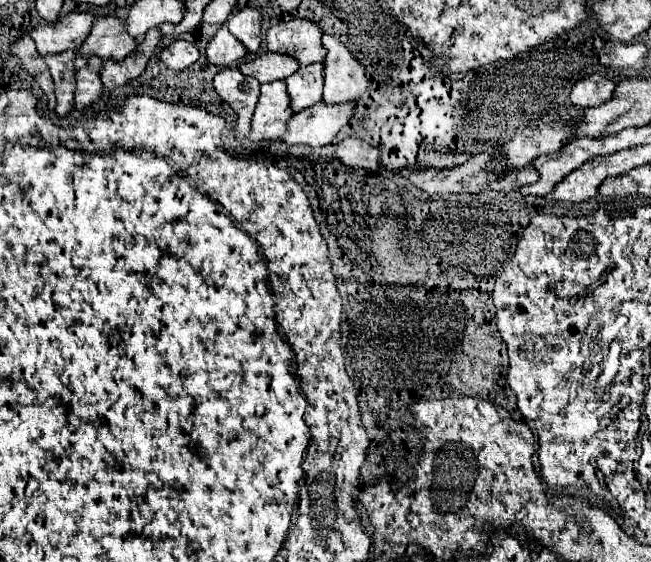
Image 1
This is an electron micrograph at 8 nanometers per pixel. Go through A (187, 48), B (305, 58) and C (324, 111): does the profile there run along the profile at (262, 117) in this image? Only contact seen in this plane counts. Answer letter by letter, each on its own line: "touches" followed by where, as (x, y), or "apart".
A: apart
B: apart
C: touches (286, 127)

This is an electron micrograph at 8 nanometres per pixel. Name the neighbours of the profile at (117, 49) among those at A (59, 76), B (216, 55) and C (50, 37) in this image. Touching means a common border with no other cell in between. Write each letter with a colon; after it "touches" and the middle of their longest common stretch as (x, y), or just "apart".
A: touches (74, 60)
B: apart
C: touches (88, 34)

